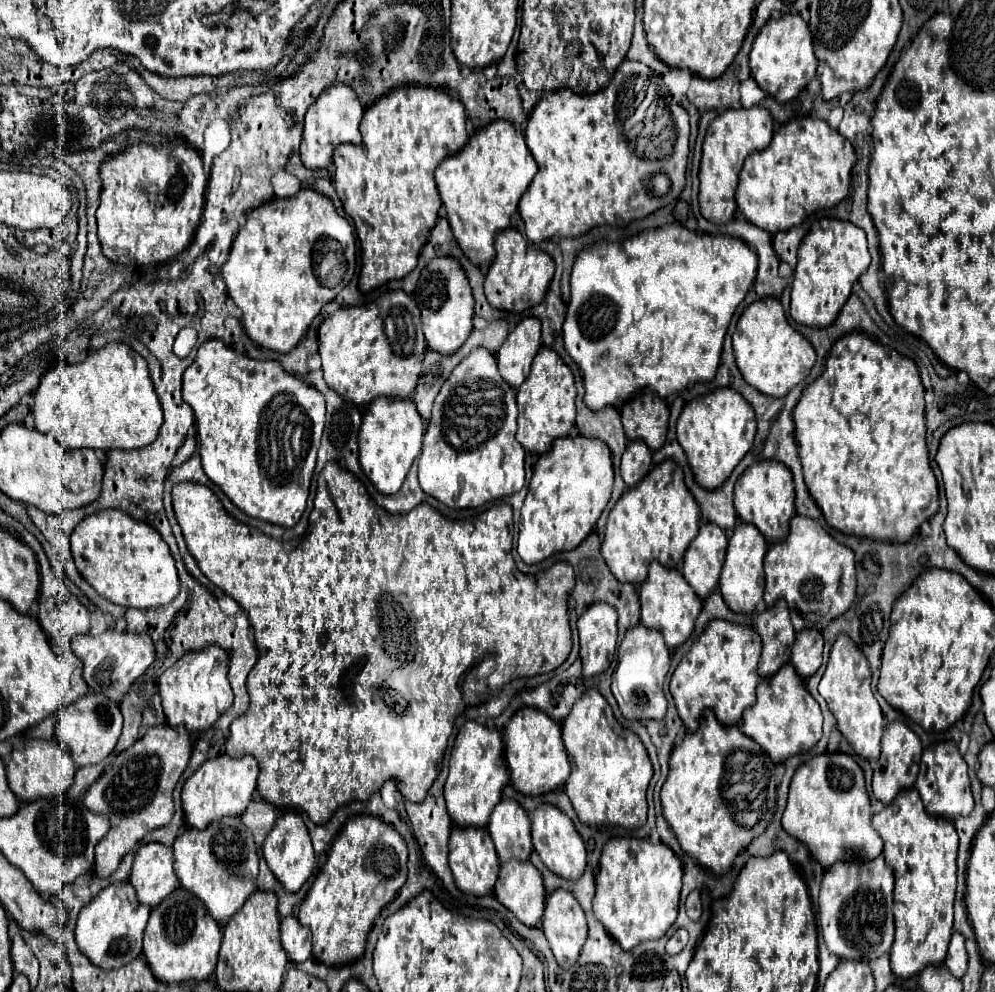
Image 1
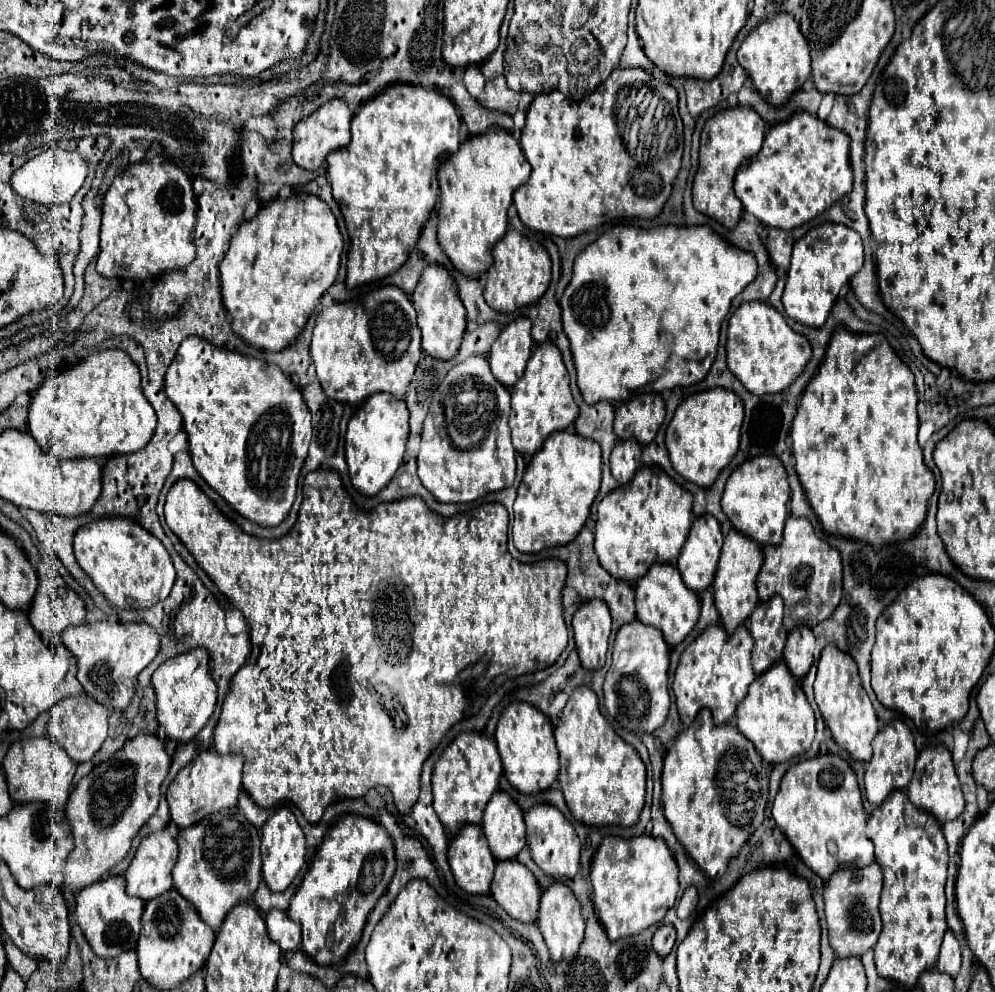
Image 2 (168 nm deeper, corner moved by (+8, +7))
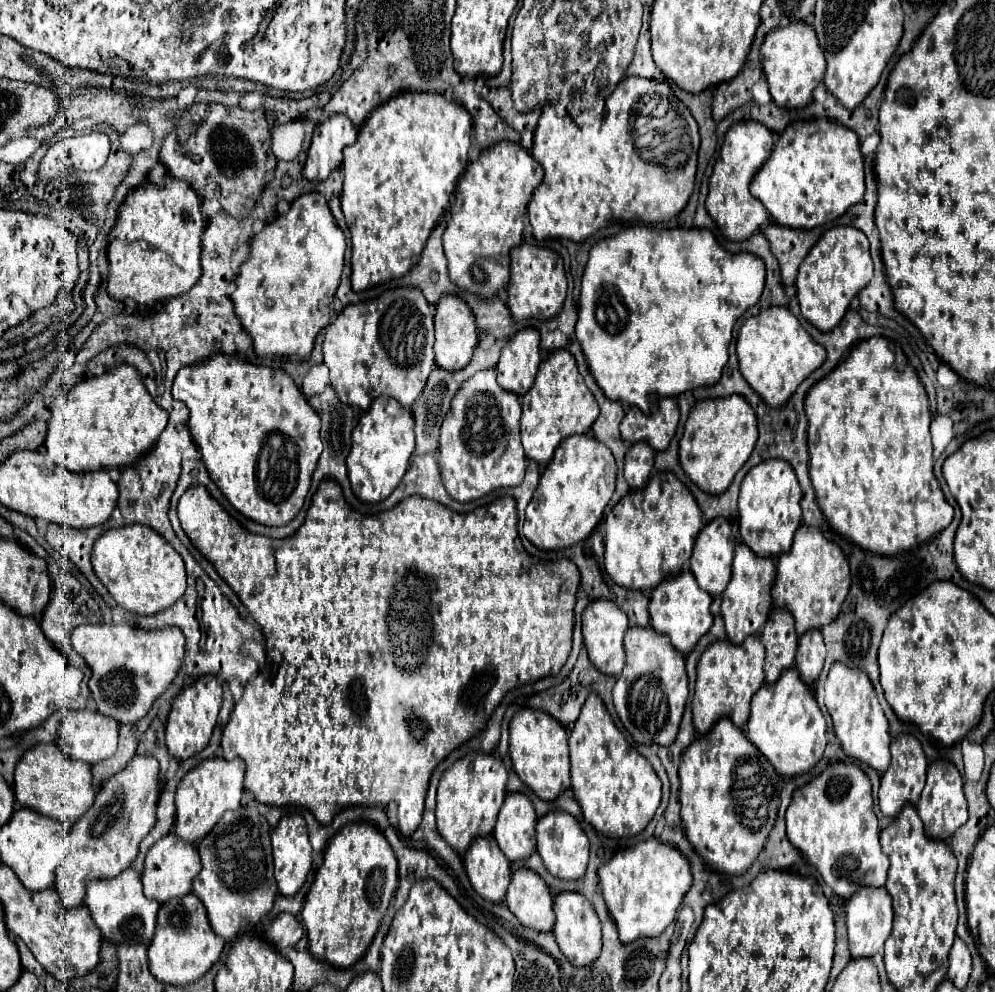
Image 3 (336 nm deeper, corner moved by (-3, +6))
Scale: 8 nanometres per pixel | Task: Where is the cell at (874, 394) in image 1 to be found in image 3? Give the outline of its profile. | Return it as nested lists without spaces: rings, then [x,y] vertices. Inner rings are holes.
[[[882,336],[854,344],[832,372],[810,388],[804,412],[808,416],[810,480],[822,514],[838,534],[868,552],[896,556],[902,550],[928,542],[952,522],[954,510],[932,472],[928,396],[898,344]]]

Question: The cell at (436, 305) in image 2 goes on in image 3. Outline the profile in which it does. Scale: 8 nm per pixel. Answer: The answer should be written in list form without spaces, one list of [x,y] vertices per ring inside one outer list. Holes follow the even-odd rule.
[[[440,296],[436,302],[436,316],[434,316],[434,328],[436,328],[436,342],[434,342],[434,354],[436,364],[444,370],[460,370],[468,364],[472,358],[472,352],[478,344],[478,330],[474,324],[474,312],[468,308],[468,304],[458,296]]]

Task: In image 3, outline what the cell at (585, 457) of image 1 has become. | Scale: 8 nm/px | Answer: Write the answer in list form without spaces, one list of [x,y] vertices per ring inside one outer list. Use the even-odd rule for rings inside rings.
[[[574,434],[562,440],[546,466],[538,488],[526,508],[524,536],[540,550],[570,548],[590,536],[600,522],[616,486],[616,462],[608,446],[590,434]]]

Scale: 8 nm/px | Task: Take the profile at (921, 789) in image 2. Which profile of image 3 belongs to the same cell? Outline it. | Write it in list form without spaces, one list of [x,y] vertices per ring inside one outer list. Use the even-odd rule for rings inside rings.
[[[936,760],[928,766],[928,780],[926,780],[926,786],[924,786],[924,792],[922,792],[922,798],[920,798],[920,804],[916,810],[926,824],[926,834],[930,838],[948,840],[952,836],[952,832],[956,832],[956,828],[966,824],[968,800],[962,790],[962,776],[952,762]]]

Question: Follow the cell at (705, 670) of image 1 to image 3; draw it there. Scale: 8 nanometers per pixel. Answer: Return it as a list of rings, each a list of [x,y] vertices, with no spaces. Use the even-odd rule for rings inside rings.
[[[748,636],[740,646],[728,640],[718,640],[710,644],[696,666],[696,686],[692,700],[694,728],[704,734],[720,718],[728,716],[738,728],[746,724],[750,712],[750,700],[764,684],[764,644],[756,636]]]

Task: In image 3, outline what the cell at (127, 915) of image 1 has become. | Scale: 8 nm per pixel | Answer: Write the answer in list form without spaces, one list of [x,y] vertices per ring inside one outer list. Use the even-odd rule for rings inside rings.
[[[134,868],[124,870],[116,878],[100,878],[90,880],[86,886],[86,908],[90,910],[96,926],[100,928],[102,936],[114,944],[150,944],[154,926],[156,926],[156,912],[160,904],[156,900],[148,900],[142,894],[142,880]]]

